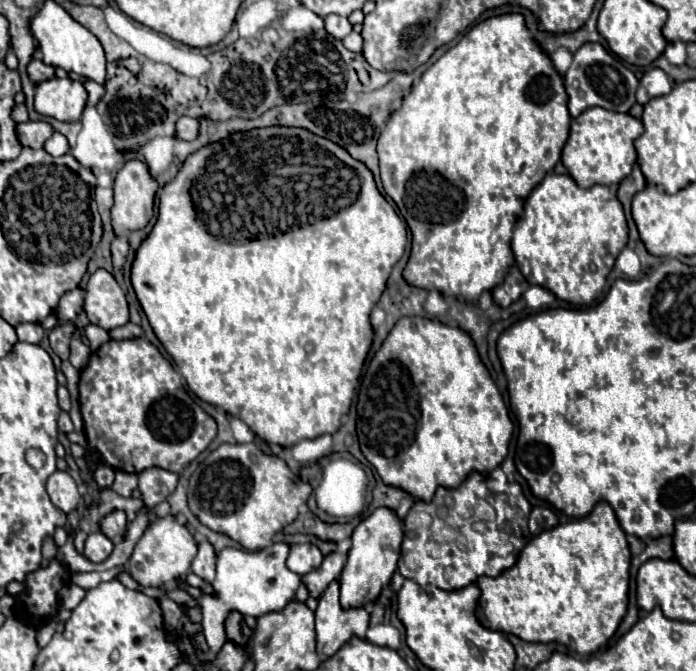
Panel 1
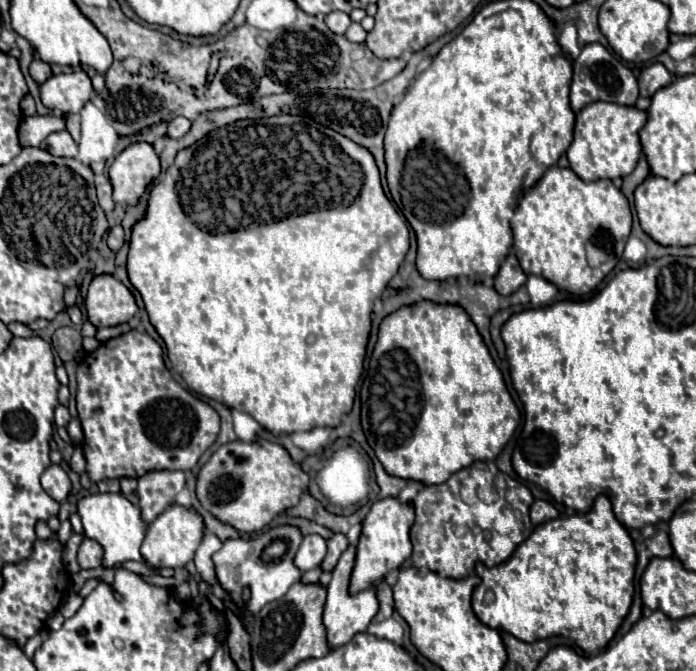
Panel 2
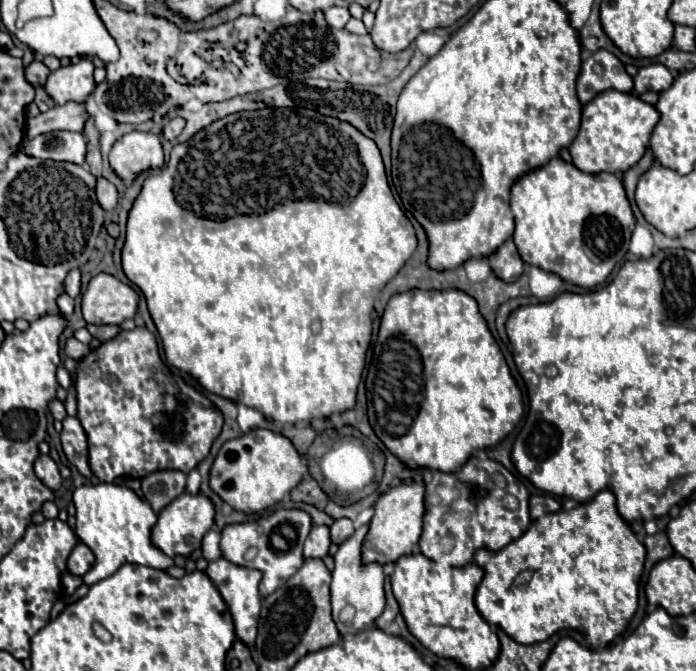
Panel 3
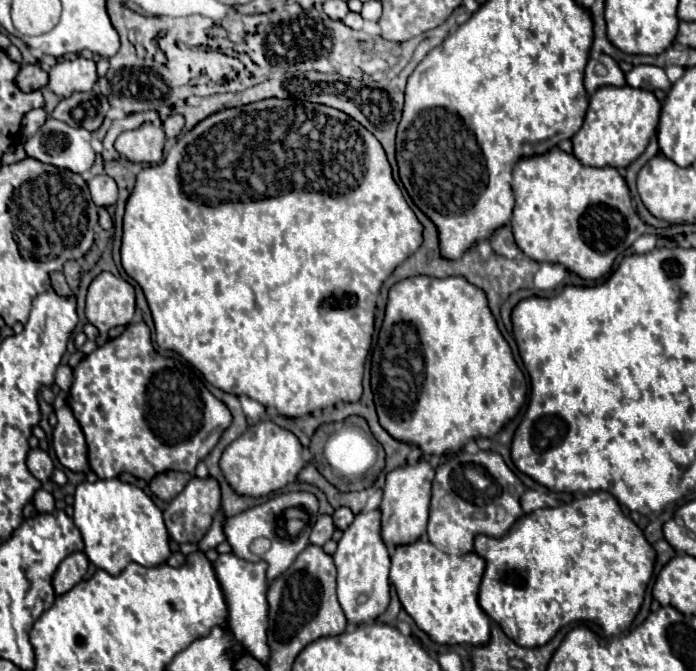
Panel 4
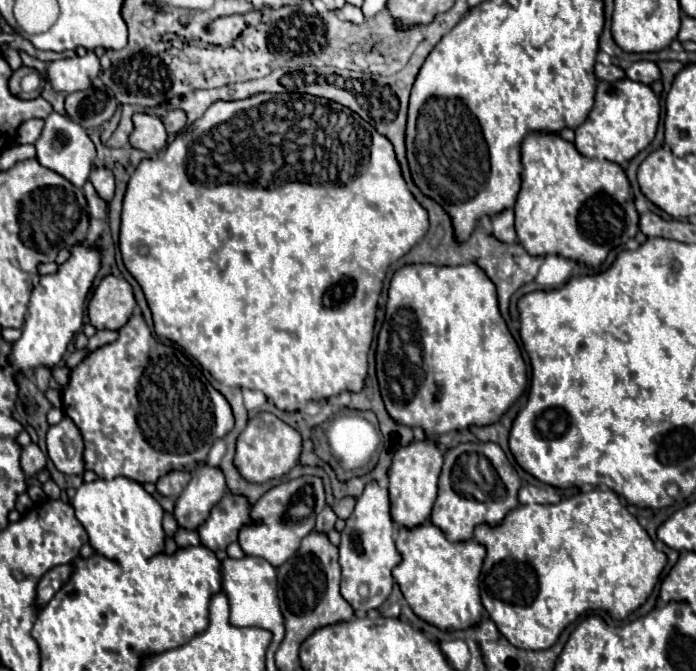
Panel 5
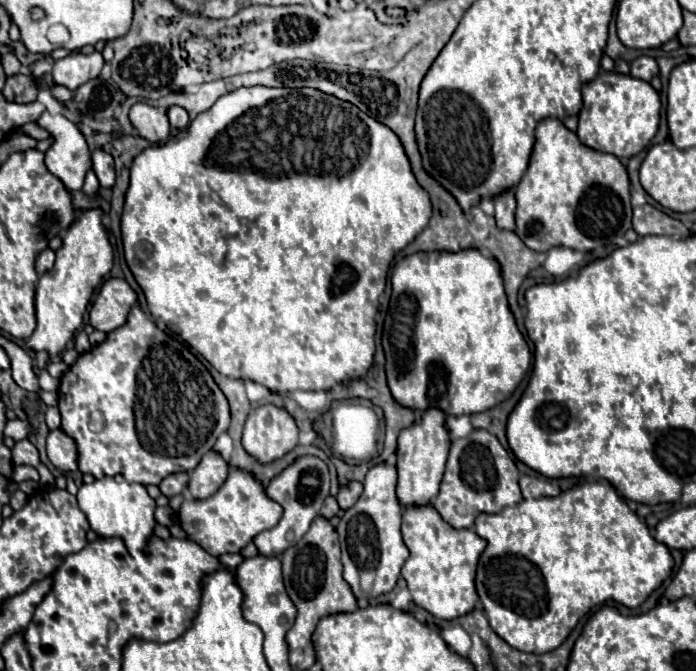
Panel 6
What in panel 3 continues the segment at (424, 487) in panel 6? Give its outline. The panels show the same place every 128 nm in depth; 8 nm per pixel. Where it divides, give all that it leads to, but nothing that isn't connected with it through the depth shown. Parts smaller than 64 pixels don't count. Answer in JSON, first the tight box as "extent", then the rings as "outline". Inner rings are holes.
{"extent":[364,482,424,562],"outline":[[[400,482],[398,486],[390,486],[374,504],[374,518],[370,520],[370,530],[364,540],[364,562],[396,562],[400,556],[410,554],[420,540],[422,524],[424,524],[424,482]]]}

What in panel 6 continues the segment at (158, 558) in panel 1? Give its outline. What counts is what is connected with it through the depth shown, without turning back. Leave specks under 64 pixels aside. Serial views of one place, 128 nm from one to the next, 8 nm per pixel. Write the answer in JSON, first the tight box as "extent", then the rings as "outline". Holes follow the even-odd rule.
{"extent":[190,450,228,498],"outline":[[[210,450],[202,456],[200,464],[194,468],[190,476],[190,492],[194,498],[208,498],[212,496],[226,480],[228,474],[228,462],[222,458],[222,454]]]}

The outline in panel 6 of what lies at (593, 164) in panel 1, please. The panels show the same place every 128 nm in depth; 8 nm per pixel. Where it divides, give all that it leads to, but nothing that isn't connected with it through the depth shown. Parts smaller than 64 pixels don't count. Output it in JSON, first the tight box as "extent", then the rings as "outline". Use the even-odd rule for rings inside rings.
{"extent":[576,72,662,160],"outline":[[[600,72],[594,80],[584,84],[582,94],[584,106],[578,114],[580,122],[576,134],[586,146],[626,160],[642,152],[656,136],[662,104],[658,92],[646,80],[616,72]]]}

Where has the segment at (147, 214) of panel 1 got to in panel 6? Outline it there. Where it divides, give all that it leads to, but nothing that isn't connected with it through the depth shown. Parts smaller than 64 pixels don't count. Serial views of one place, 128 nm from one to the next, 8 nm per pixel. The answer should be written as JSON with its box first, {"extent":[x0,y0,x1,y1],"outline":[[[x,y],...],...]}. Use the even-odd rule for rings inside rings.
{"extent":[130,102,170,144],"outline":[[[136,102],[130,108],[130,122],[138,130],[138,134],[152,144],[164,142],[170,134],[170,122],[166,112],[144,102]]]}

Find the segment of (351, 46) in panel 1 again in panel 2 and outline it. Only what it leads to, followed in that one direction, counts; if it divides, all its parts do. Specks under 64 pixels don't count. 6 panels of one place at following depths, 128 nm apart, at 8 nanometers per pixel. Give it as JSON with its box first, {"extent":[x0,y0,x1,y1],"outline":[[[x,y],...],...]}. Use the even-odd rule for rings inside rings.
{"extent":[346,22,366,42],"outline":[[[352,22],[350,28],[346,30],[346,38],[348,38],[350,42],[364,42],[366,30],[360,26],[360,22]]]}

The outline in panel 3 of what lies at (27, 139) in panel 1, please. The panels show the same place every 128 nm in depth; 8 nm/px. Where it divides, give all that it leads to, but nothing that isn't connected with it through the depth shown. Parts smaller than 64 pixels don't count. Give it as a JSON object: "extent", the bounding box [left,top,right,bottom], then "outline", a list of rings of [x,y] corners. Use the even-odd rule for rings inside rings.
{"extent":[24,102,90,138],"outline":[[[68,102],[62,106],[54,106],[44,114],[38,114],[36,118],[28,118],[24,134],[26,138],[34,138],[38,134],[46,134],[52,130],[72,130],[72,132],[84,132],[84,124],[90,118],[90,112],[86,110],[86,104],[80,102]]]}

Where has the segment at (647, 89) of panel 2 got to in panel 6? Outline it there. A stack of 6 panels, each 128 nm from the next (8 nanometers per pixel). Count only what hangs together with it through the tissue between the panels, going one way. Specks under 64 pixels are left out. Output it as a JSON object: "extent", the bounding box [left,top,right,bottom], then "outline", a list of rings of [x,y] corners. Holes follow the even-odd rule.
{"extent":[630,56,658,80],"outline":[[[640,56],[630,64],[630,74],[640,80],[650,80],[652,76],[658,74],[658,64],[650,56]]]}

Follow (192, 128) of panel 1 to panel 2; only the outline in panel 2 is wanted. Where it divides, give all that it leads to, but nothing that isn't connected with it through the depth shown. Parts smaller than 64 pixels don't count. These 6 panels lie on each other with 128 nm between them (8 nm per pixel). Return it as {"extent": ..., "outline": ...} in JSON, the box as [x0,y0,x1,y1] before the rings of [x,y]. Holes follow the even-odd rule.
{"extent":[168,116,190,138],"outline":[[[178,116],[178,118],[174,118],[170,124],[168,124],[168,136],[170,138],[182,138],[188,130],[190,130],[190,120],[188,118],[184,118],[184,116]]]}

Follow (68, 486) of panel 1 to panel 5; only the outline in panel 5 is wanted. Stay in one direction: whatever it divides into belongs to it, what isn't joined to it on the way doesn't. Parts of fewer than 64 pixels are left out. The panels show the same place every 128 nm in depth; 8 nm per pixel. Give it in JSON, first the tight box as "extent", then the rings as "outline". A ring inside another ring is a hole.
{"extent":[20,442,46,476],"outline":[[[32,442],[28,446],[22,448],[20,454],[20,466],[28,476],[34,476],[38,470],[42,470],[46,466],[46,456],[42,454],[42,450]]]}

